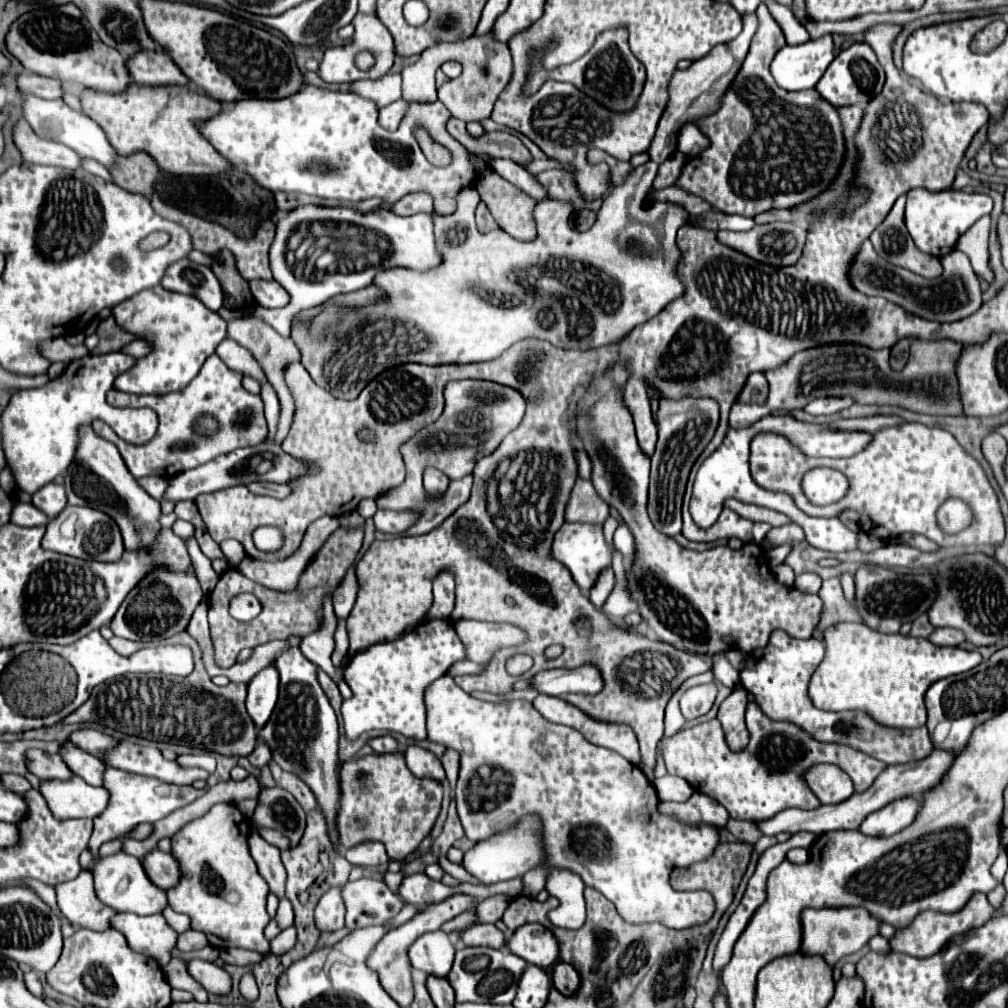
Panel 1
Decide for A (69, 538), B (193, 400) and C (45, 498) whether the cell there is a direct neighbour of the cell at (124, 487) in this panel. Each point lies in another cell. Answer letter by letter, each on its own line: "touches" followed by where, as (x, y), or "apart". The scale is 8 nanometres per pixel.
A: touches (108, 515)
B: touches (117, 448)
C: touches (65, 492)

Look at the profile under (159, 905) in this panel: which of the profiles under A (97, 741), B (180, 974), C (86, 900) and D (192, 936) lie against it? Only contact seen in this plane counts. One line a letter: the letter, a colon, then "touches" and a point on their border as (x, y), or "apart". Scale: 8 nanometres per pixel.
A: apart
B: apart
C: touches (99, 897)
D: apart

